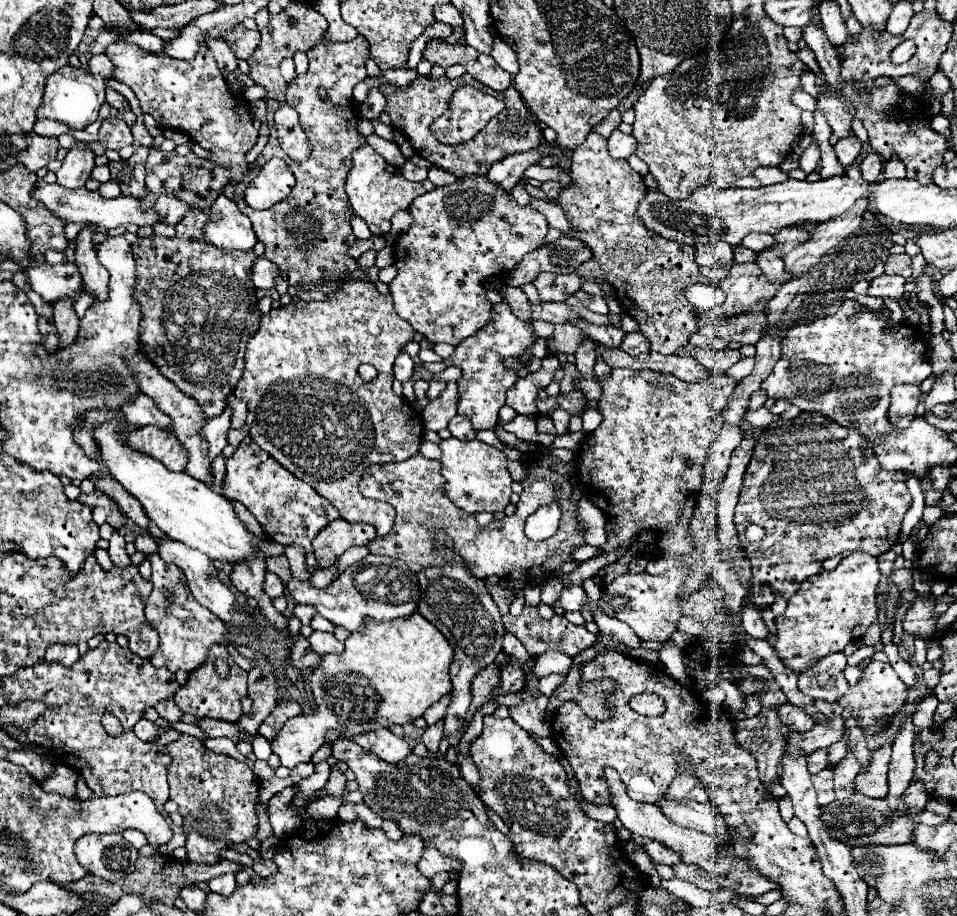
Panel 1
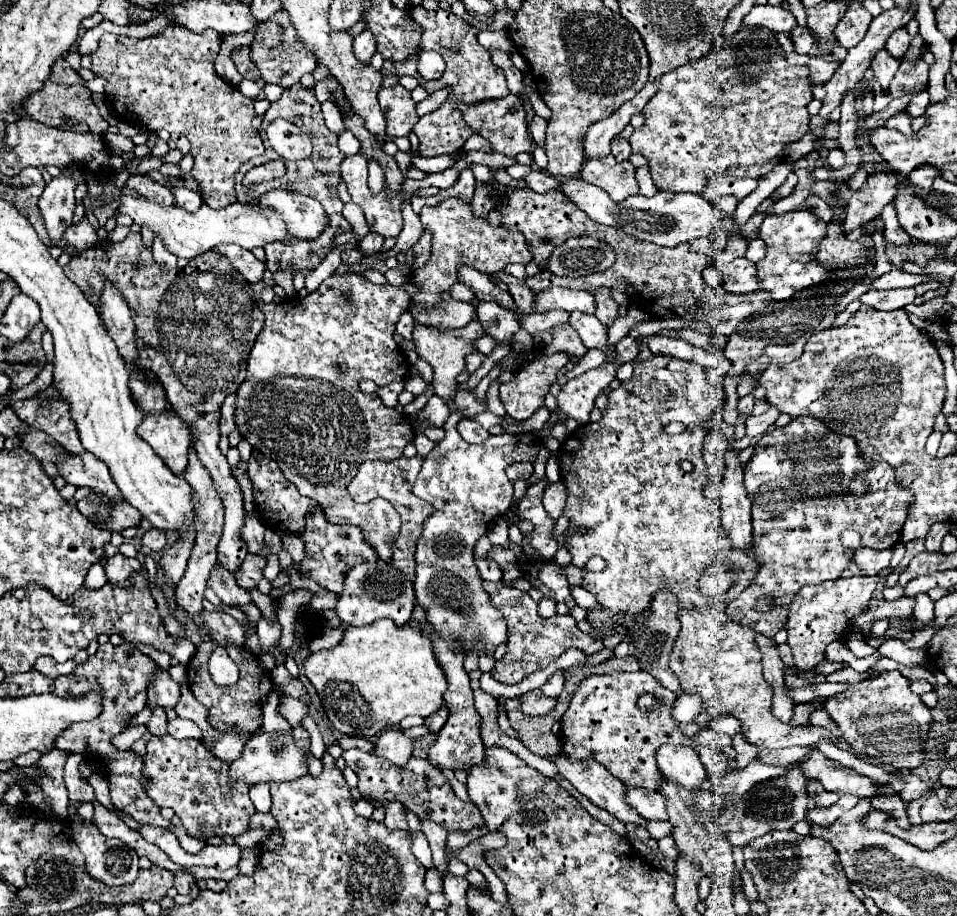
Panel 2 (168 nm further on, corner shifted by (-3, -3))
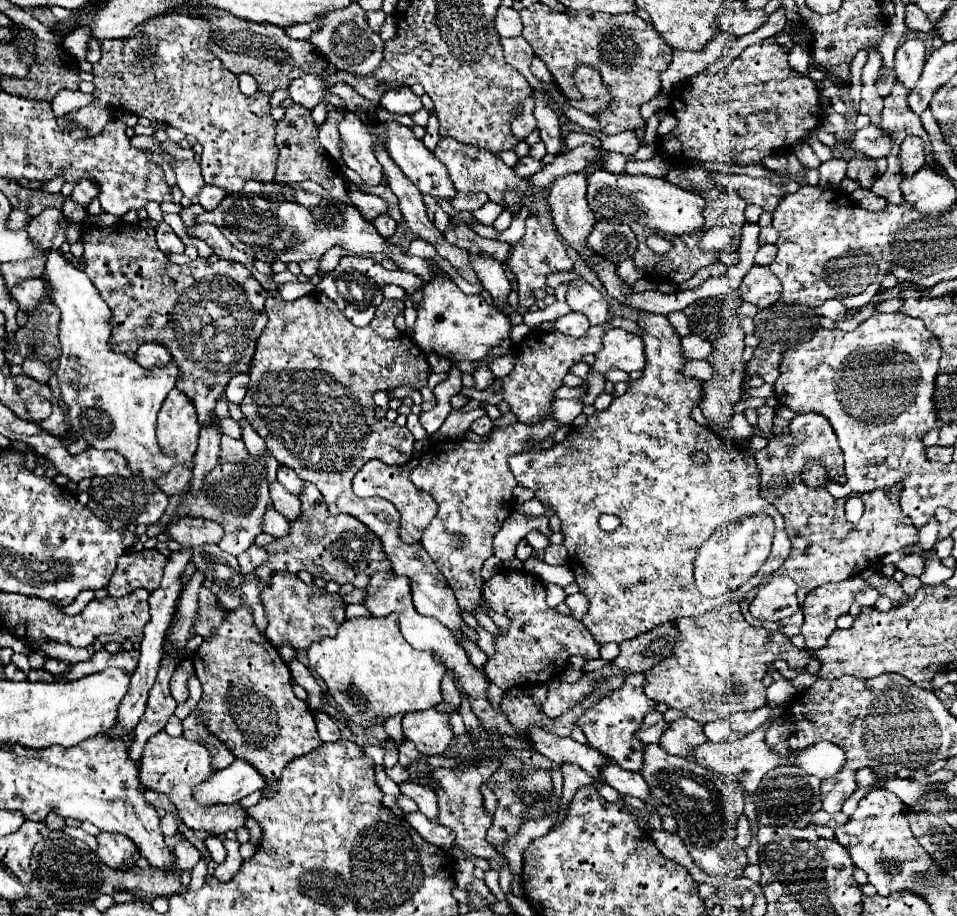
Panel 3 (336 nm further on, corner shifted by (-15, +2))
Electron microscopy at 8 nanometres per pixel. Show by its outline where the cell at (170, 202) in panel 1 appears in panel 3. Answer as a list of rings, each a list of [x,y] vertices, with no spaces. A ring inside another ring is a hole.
[[[204,184],[202,188],[200,188],[200,192],[198,192],[198,204],[204,208],[204,210],[214,210],[220,202],[222,202],[222,198],[226,196],[226,192],[224,190],[220,190],[218,186],[210,186],[210,184]]]

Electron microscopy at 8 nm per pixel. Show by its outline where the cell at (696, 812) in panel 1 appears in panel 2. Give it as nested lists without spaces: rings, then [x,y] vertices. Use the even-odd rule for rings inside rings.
[[[626,787],[626,799],[634,811],[644,815],[644,819],[668,819],[666,799],[658,791],[644,791],[644,787]]]

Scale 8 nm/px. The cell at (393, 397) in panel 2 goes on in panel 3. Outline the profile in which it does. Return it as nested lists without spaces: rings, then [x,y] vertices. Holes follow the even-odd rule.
[[[376,392],[376,394],[374,394],[374,404],[376,404],[374,410],[376,410],[376,416],[378,416],[378,418],[384,418],[384,416],[386,416],[390,400],[392,400],[390,392]]]

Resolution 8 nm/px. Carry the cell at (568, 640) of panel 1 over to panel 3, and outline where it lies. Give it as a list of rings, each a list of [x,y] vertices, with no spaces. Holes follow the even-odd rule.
[[[500,570],[484,582],[484,596],[486,608],[508,616],[512,622],[512,626],[502,630],[502,636],[496,638],[496,654],[488,658],[484,666],[486,676],[502,690],[512,686],[528,688],[554,680],[554,676],[574,654],[590,660],[600,658],[600,644],[582,622],[546,606],[544,584],[534,574]]]

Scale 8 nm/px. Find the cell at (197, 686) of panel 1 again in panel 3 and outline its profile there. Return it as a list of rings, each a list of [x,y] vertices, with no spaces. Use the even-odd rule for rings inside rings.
[[[248,608],[232,610],[224,624],[216,630],[214,638],[202,642],[202,646],[194,652],[194,670],[198,680],[202,682],[204,694],[196,704],[196,710],[202,710],[202,720],[210,728],[214,736],[218,736],[238,758],[244,758],[256,766],[264,778],[268,778],[268,788],[276,790],[276,780],[280,778],[284,766],[312,750],[322,746],[322,740],[316,732],[314,714],[306,702],[298,700],[292,692],[292,676],[286,662],[280,658],[276,646],[268,642],[264,634],[260,634],[254,626],[252,612]]]

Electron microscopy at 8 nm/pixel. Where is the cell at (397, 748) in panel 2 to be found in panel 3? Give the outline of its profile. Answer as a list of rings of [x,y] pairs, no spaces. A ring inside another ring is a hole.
[[[434,708],[404,714],[402,728],[404,738],[414,742],[416,750],[424,756],[442,754],[454,736],[448,724],[448,714],[440,714]]]

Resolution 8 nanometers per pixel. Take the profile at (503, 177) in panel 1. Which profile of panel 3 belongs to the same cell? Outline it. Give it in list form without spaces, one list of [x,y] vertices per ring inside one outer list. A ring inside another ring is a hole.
[[[486,202],[482,208],[474,210],[474,218],[476,218],[480,224],[492,226],[492,222],[500,216],[502,210],[504,210],[504,208],[502,208],[500,204],[496,204],[496,202]]]

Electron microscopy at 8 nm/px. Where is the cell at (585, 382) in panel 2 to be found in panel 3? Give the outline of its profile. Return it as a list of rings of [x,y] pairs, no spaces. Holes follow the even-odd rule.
[[[614,328],[604,334],[604,348],[596,354],[590,372],[606,376],[610,370],[642,370],[644,368],[644,342],[638,334]]]

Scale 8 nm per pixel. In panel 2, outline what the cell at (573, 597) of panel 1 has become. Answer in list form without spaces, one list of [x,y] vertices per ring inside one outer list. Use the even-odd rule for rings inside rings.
[[[544,563],[538,571],[540,581],[554,593],[556,601],[568,601],[570,599],[570,583],[562,575],[562,567],[554,563]]]

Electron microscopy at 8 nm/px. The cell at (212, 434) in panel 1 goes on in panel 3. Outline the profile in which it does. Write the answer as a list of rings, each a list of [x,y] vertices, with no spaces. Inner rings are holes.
[[[238,374],[238,378],[232,378],[232,382],[228,382],[226,386],[226,398],[230,404],[240,404],[244,394],[248,388],[248,376],[246,374]]]

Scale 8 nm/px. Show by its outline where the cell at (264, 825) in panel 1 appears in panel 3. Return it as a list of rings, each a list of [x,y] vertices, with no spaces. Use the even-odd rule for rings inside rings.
[[[224,840],[224,848],[228,850],[228,856],[226,856],[226,860],[224,860],[220,866],[216,866],[216,870],[214,870],[214,876],[216,876],[218,880],[230,880],[230,878],[240,870],[240,866],[242,866],[242,858],[240,858],[240,852],[238,852],[240,842],[238,842],[238,840]]]

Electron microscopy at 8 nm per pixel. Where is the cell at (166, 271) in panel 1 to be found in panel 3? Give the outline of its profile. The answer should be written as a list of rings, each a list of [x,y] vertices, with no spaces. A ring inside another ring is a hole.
[[[116,222],[108,228],[92,228],[84,234],[82,242],[84,254],[80,258],[80,268],[84,268],[84,272],[100,290],[104,302],[112,310],[112,340],[116,344],[114,350],[126,354],[128,358],[134,358],[138,346],[144,342],[166,346],[180,370],[176,388],[192,400],[198,412],[200,426],[220,426],[220,418],[214,412],[216,402],[234,376],[250,372],[256,340],[268,324],[268,314],[262,312],[266,292],[262,292],[262,286],[254,280],[252,272],[246,266],[222,260],[216,254],[208,258],[198,256],[194,262],[184,266],[172,264],[168,256],[158,250],[154,228],[146,222]]]

